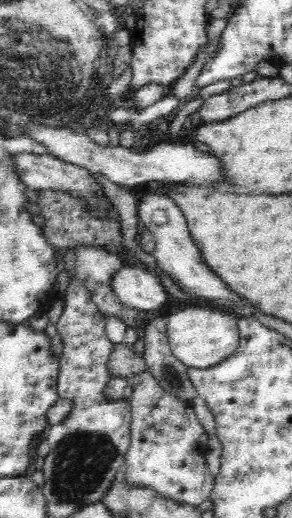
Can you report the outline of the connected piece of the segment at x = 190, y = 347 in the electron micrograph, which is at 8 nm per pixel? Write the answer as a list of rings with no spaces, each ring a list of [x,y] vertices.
[[[205,304],[189,306],[171,313],[167,318],[167,336],[172,353],[186,368],[213,367],[234,354],[239,346],[236,316]]]

